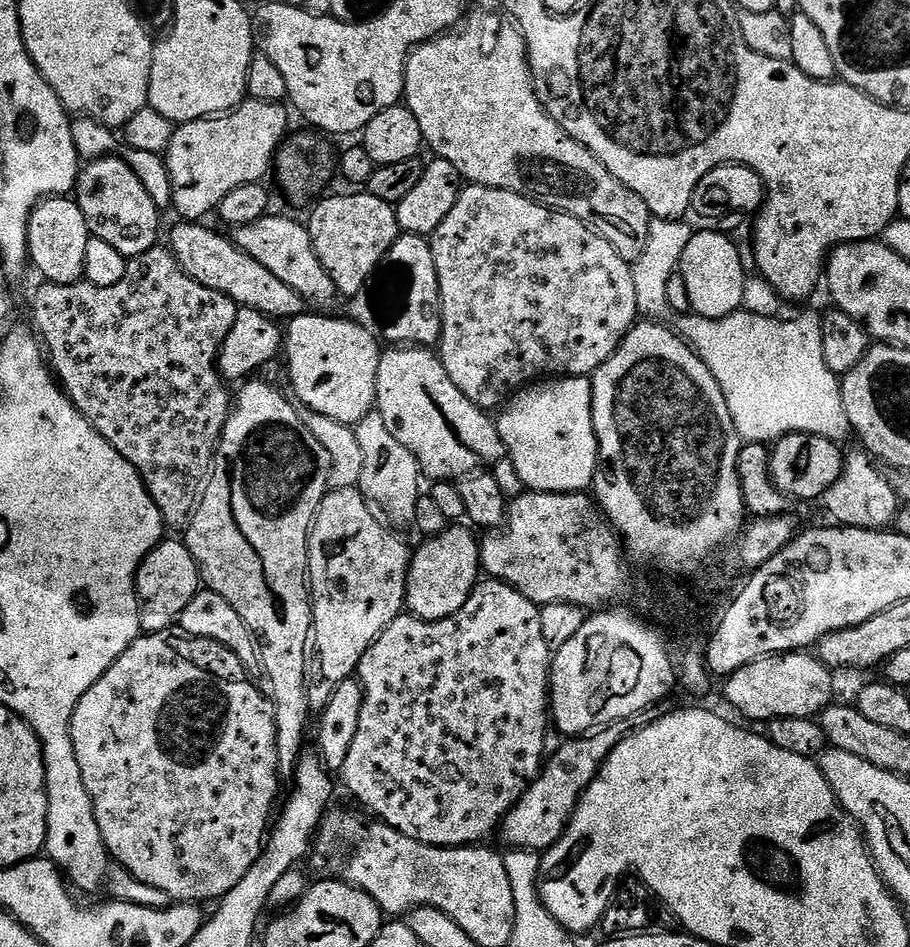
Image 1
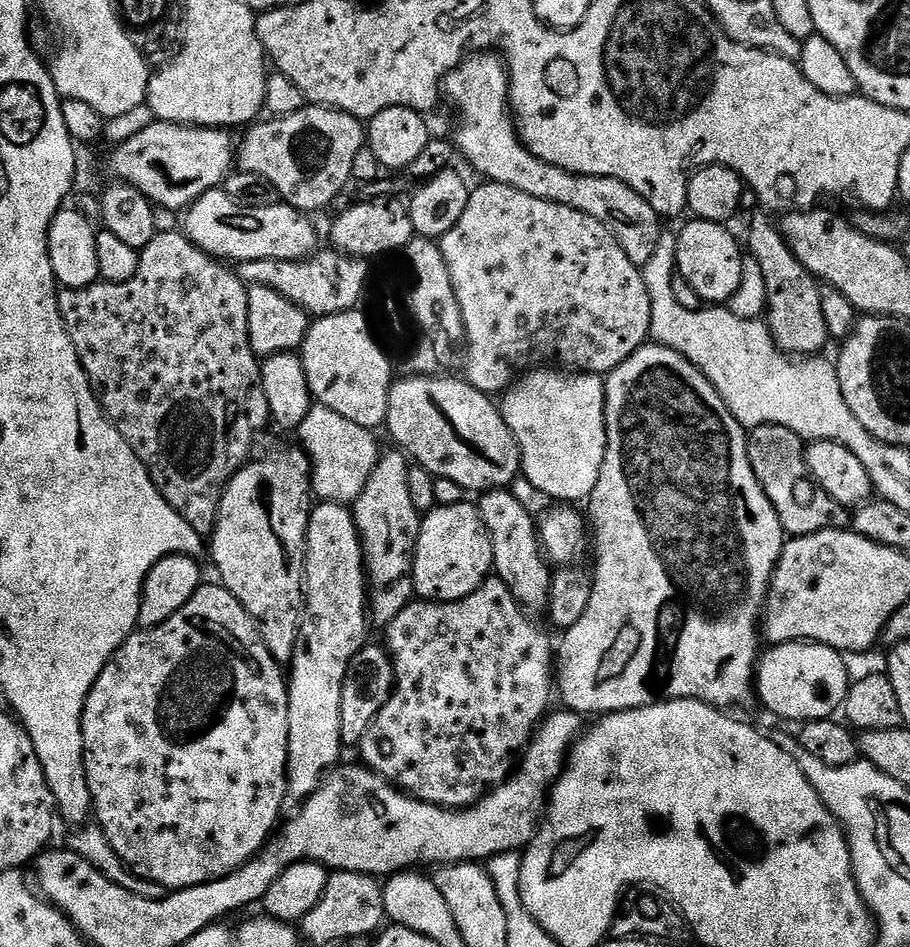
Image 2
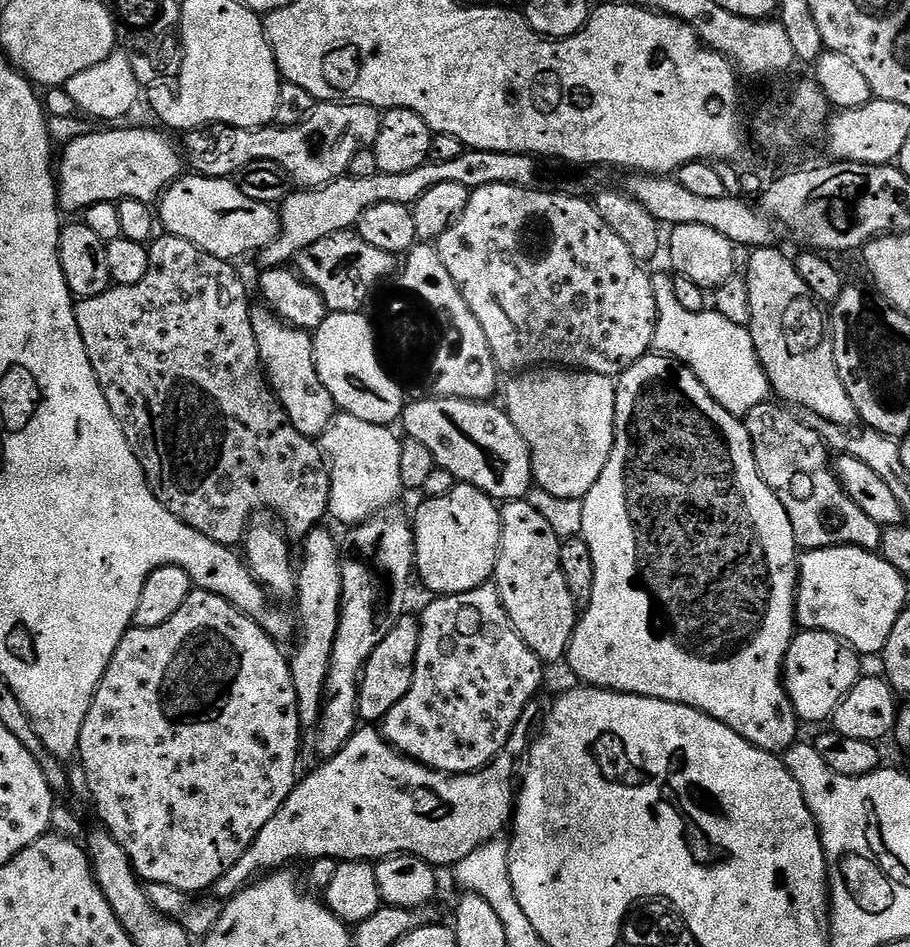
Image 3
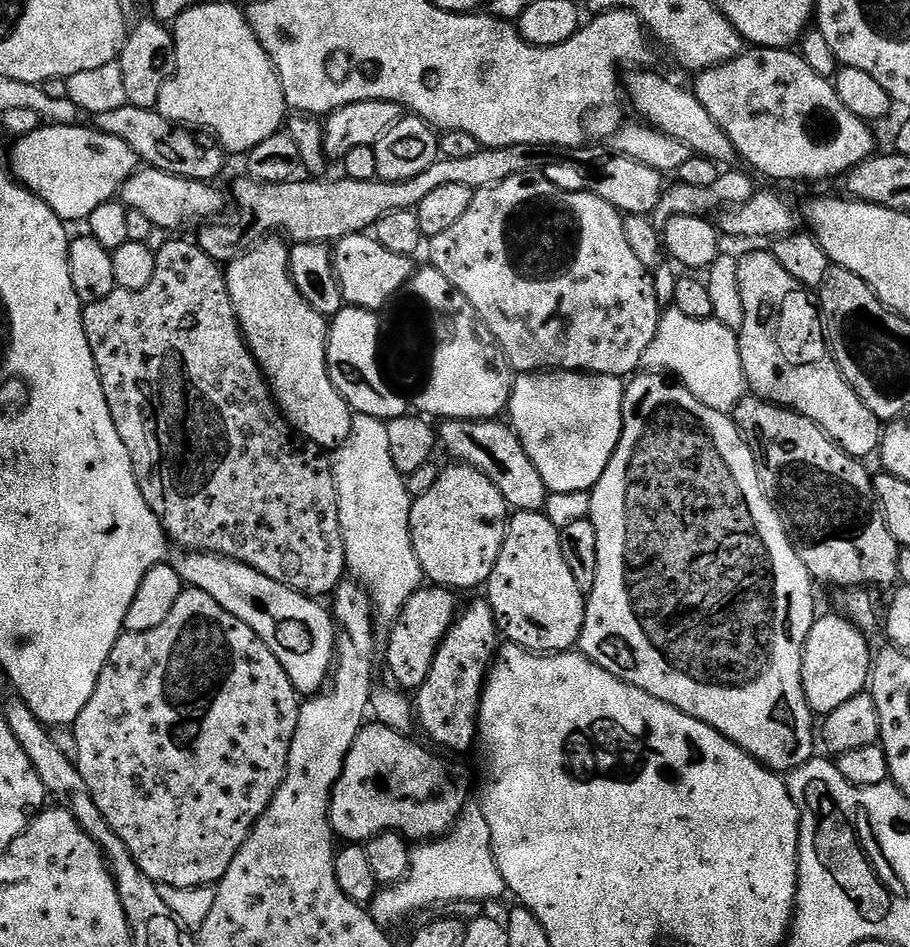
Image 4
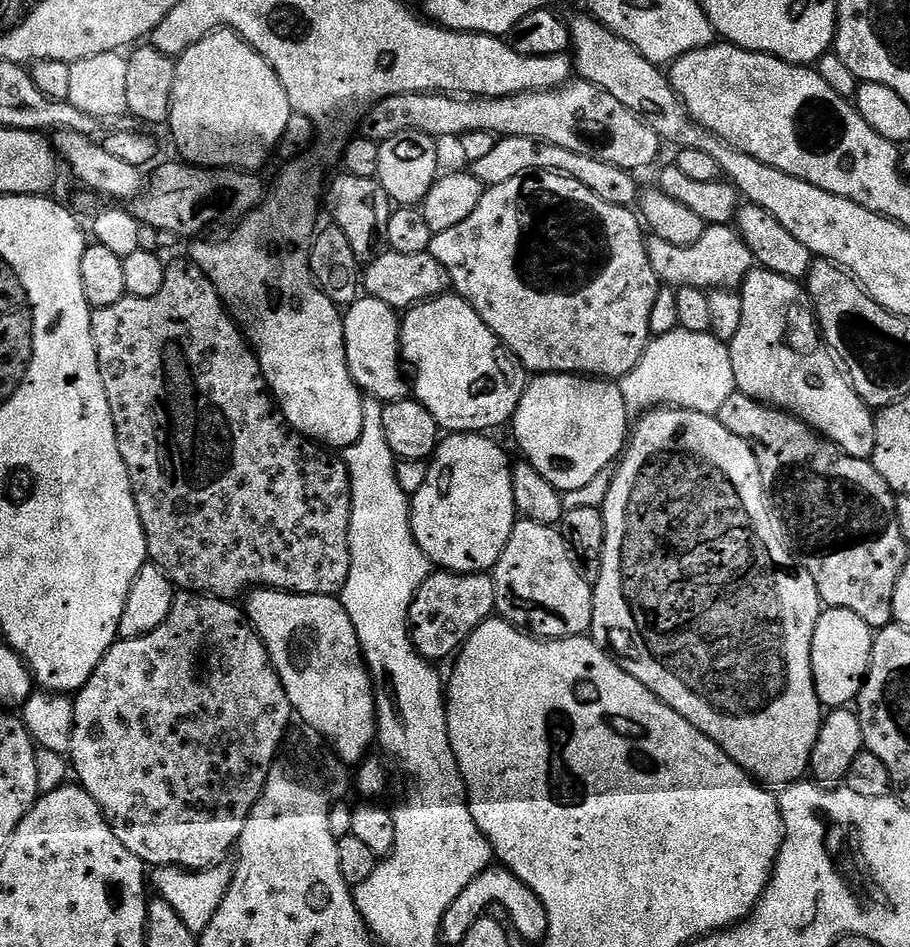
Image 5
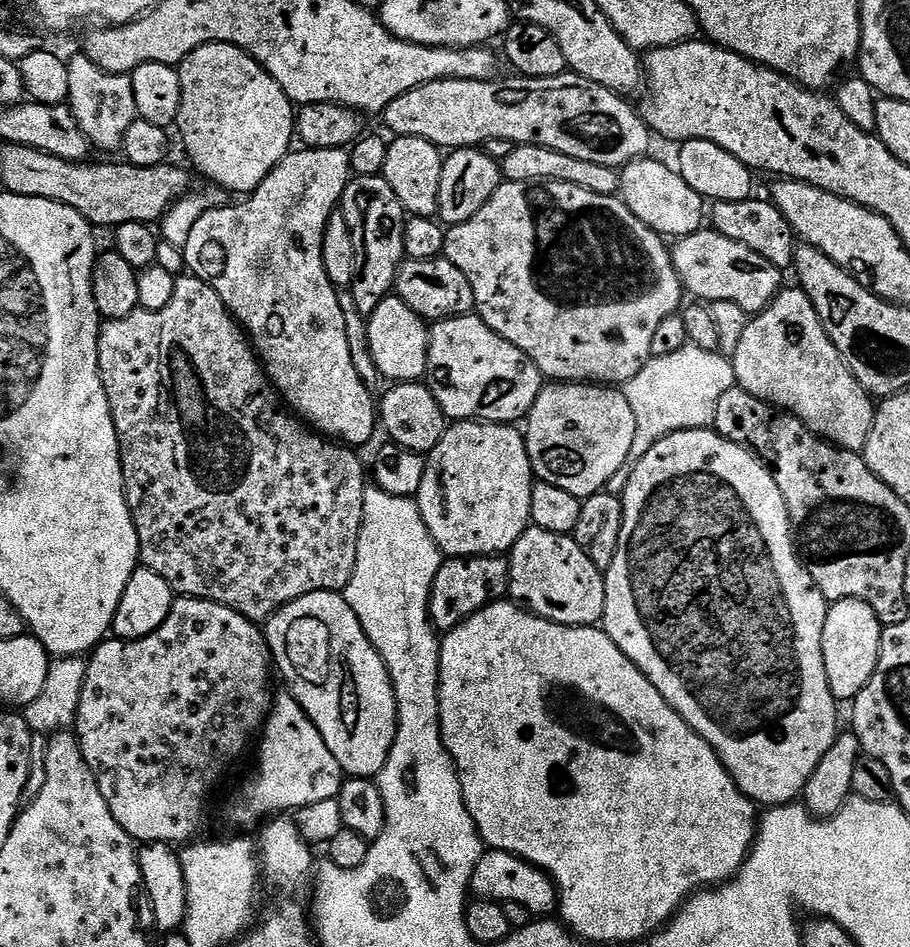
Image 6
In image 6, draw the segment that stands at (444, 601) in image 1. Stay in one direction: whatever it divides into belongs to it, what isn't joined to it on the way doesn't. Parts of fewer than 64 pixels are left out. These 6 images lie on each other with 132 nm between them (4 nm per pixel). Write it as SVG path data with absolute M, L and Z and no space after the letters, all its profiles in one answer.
M462 420L445 427L438 446L427 453L418 503L428 532L445 557L467 558L511 553L518 538L532 524L530 498L534 473L528 457L525 433L518 429L510 424Z

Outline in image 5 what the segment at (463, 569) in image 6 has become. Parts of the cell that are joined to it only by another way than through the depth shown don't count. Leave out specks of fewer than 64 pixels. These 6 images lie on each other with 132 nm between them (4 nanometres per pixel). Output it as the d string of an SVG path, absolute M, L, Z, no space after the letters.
M433 571L426 582L417 590L408 611L408 627L412 634L412 645L429 662L455 657L464 643L474 634L476 627L496 612L496 587L491 575L482 572Z

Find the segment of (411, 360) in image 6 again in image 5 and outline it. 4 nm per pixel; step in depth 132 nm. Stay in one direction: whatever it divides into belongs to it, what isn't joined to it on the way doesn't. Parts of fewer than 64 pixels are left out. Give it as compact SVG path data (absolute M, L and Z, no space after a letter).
M367 294L361 295L360 299L347 305L344 312L346 358L350 366L350 374L355 378L359 388L381 402L405 399L410 392L409 385L407 388L403 378L400 377L401 323L397 309Z

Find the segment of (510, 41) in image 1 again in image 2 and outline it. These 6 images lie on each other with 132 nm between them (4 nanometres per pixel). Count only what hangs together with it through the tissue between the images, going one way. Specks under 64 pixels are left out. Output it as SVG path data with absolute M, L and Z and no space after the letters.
M492 50L469 55L461 60L460 65L453 72L449 72L444 77L443 95L452 103L452 108L456 111L455 151L459 155L461 152L468 159L469 166L478 175L484 176L480 178L485 181L505 184L514 190L522 190L522 194L530 194L534 198L542 198L546 202L565 204L574 210L582 210L582 214L590 214L590 218L598 218L598 222L602 222L602 226L606 226L606 230L610 230L610 234L614 234L618 246L622 246L622 250L626 250L626 258L630 258L630 262L641 266L650 262L650 257L658 246L662 231L662 225L660 225L662 217L650 206L650 202L646 202L646 198L642 198L637 192L630 190L630 186L609 176L575 176L572 172L539 160L529 148L524 147L519 134L516 133L516 125L508 107L508 86L508 69L505 61Z

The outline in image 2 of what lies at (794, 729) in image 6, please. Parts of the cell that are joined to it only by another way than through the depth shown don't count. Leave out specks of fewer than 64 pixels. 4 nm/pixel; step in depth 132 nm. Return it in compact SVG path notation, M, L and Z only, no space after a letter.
M649 342L643 348L639 348L622 366L618 366L614 371L607 373L606 383L604 386L604 417L606 418L606 454L602 462L602 470L598 474L598 482L594 486L590 499L586 504L586 512L590 517L590 532L594 537L594 556L596 552L596 572L591 573L592 593L590 594L590 606L586 606L586 614L582 614L582 619L574 626L570 626L564 633L564 641L558 644L558 659L554 664L554 680L558 685L558 696L564 699L563 707L573 712L587 714L587 712L596 712L595 714L607 714L609 712L625 712L635 708L645 708L651 704L658 704L661 700L701 700L704 704L710 704L713 708L721 710L732 710L735 704L744 704L748 699L754 696L754 677L756 674L756 665L758 657L761 655L762 647L762 613L764 611L764 599L768 597L768 587L772 581L772 575L776 569L776 564L780 561L780 555L786 543L786 533L774 506L764 493L764 488L758 482L752 467L748 462L748 442L746 439L746 430L730 414L726 402L714 390L714 386L704 375L698 371L684 352L675 352L669 348L663 348L661 344Z

